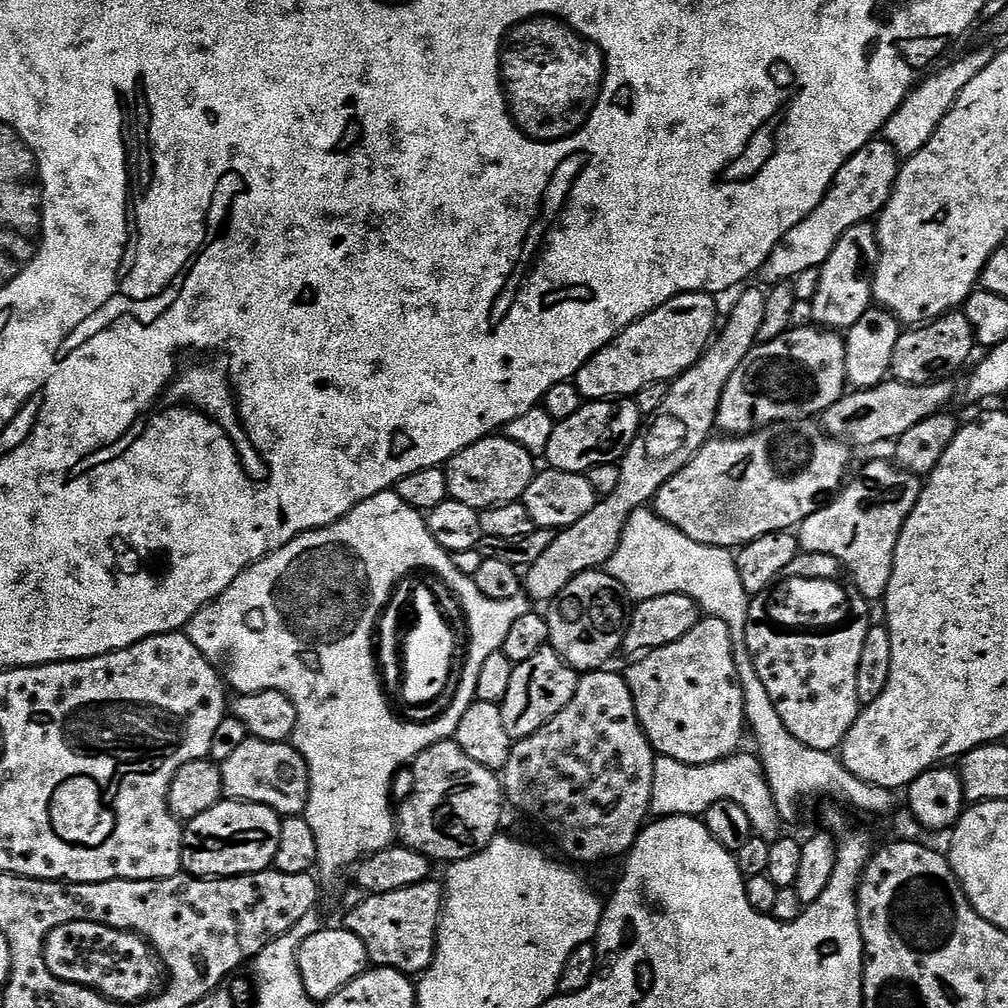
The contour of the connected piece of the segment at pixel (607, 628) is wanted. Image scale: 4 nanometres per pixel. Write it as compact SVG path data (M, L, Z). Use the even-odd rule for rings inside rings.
M593 570L578 574L562 594L558 594L547 605L548 618L548 642L556 653L566 661L577 673L595 672L603 669L604 664L617 651L621 651L624 643L624 629L626 627L626 608L624 612L624 600L622 589L618 581L606 570Z

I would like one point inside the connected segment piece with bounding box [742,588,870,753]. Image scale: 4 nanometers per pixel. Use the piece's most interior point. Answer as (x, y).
(812, 679)

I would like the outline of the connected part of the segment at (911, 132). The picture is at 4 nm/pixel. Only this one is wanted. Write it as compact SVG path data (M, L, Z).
M995 47L980 48L977 52L970 53L969 56L960 56L957 60L950 61L945 68L937 67L931 74L925 75L920 83L909 92L902 106L898 106L894 114L890 114L890 118L884 123L882 139L890 146L894 146L894 150L902 158L918 154L918 150L922 150L922 146L926 146L926 142L934 138L934 130L938 130L942 118L946 118L950 106L954 106L958 94L962 94L962 90L966 90L966 85L977 74L982 74L986 66L990 66L996 53Z

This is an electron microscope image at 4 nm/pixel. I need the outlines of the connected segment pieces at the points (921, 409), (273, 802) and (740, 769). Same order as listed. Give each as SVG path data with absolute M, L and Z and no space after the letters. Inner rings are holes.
M887 379L873 388L849 391L841 396L834 406L822 413L822 427L835 440L842 440L849 446L857 444L868 448L871 444L895 442L910 426L918 426L935 412L943 412L952 400L951 379L936 380L933 384L903 384L901 380Z
M250 738L242 742L242 746L238 746L235 754L230 754L230 758L220 764L220 773L227 799L265 804L279 812L281 817L299 816L308 805L308 767L302 754L298 754L298 750L291 743L279 744Z
M741 750L734 756L709 764L687 764L678 762L678 758L656 756L654 762L654 786L652 787L652 802L650 812L653 817L690 816L703 817L710 806L719 800L738 802L742 810L750 817L753 833L761 836L767 844L779 840L782 835L782 821L774 795L767 784L767 776L756 754Z

